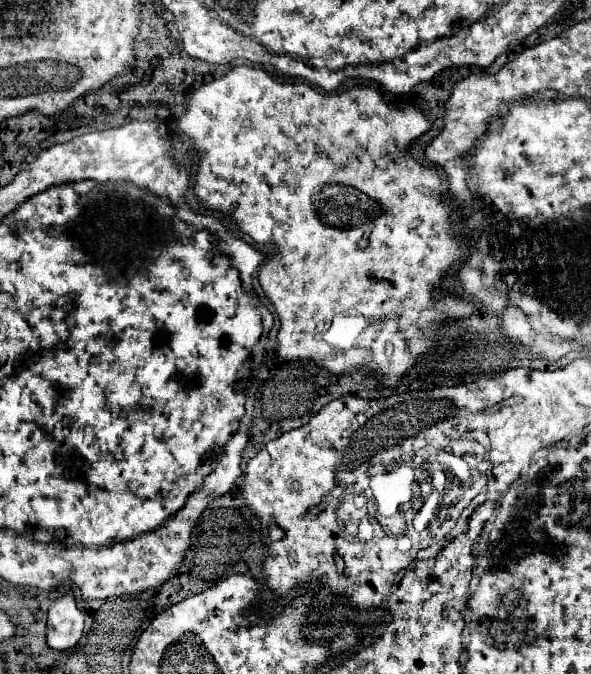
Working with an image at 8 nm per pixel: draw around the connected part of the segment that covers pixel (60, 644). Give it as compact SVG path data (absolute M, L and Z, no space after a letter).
M68 593L54 601L48 611L48 645L52 649L70 649L74 647L84 631L84 617L76 607L74 595Z

